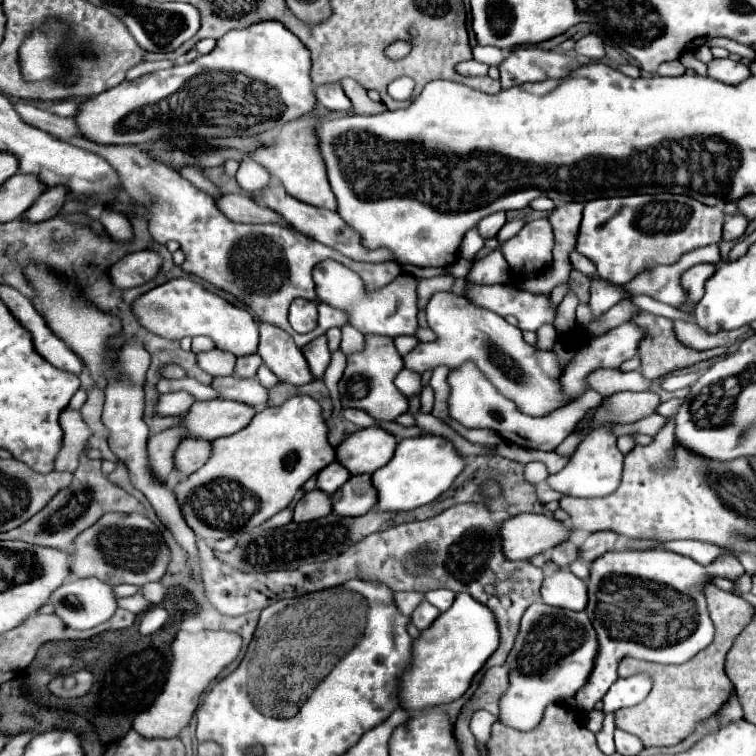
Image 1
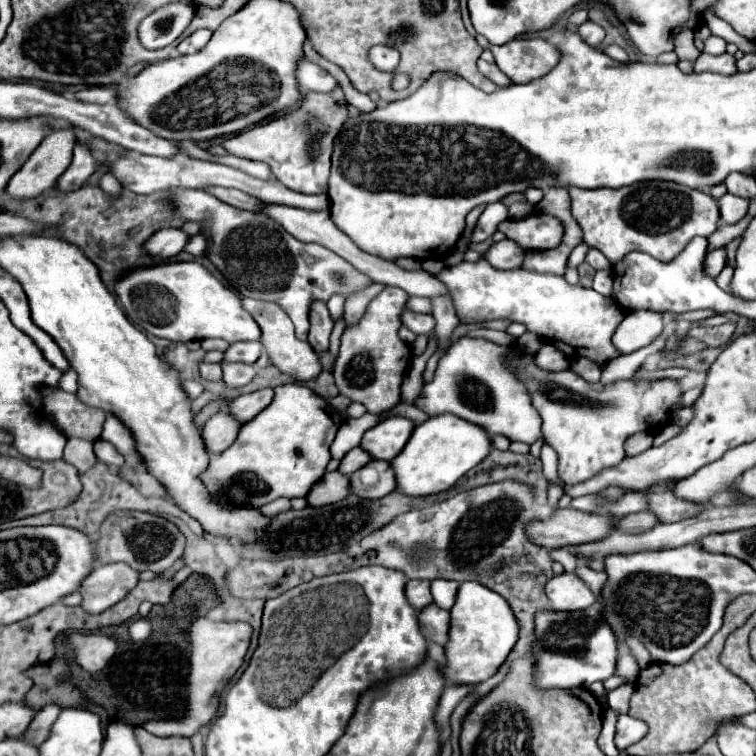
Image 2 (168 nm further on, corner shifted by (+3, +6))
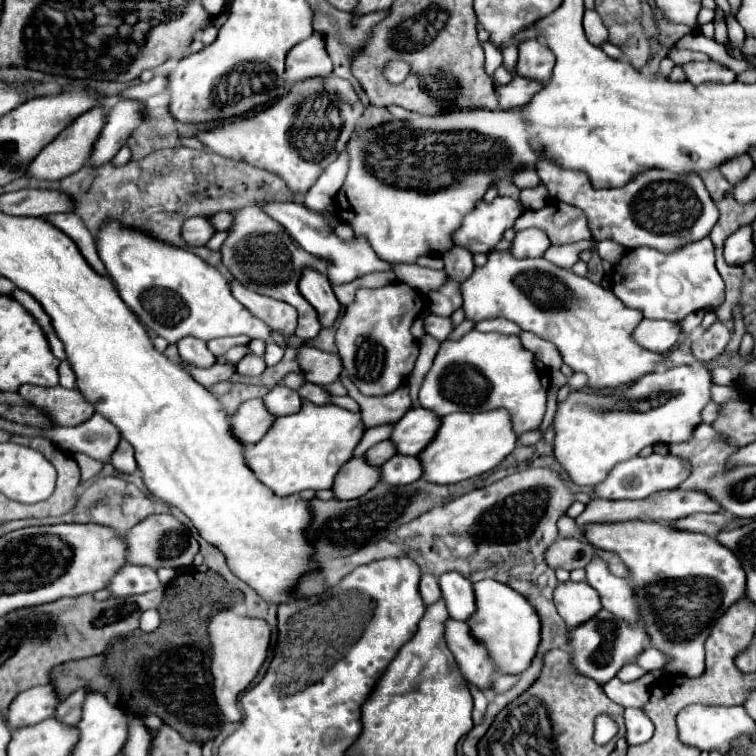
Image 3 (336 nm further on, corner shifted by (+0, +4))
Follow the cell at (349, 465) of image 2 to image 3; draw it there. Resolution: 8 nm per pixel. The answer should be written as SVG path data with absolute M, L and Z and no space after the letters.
M381 441L381 443L377 443L377 445L373 445L367 453L365 453L365 457L367 457L367 461L371 463L371 465L383 465L385 461L389 461L389 457L393 457L393 455L397 455L397 449L395 449L395 445L393 445L393 441Z

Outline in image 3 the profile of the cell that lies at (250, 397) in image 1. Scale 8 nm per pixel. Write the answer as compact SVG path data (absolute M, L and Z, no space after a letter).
M183 337L181 341L177 341L177 349L179 349L179 355L183 361L193 363L197 367L209 367L217 361L215 355L209 353L207 343L197 341L195 337Z

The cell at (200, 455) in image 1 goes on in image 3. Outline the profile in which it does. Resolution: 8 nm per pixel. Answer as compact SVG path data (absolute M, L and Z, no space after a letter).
M251 399L243 403L235 415L231 415L231 427L245 445L251 445L261 441L275 419L277 417L273 417L273 413L265 409L263 399Z

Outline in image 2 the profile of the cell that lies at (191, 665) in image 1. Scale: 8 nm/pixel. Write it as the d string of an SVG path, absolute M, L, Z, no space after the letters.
M198 617L190 625L190 675L188 675L188 709L182 719L166 721L148 721L144 729L156 737L192 737L202 725L210 723L218 709L218 697L226 689L228 681L234 677L238 667L244 661L244 655L250 645L252 627L248 623L212 623L204 617Z

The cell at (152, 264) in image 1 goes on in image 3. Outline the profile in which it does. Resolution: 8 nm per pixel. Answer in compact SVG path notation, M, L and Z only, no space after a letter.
M191 217L183 225L183 237L189 245L205 245L215 235L211 217Z

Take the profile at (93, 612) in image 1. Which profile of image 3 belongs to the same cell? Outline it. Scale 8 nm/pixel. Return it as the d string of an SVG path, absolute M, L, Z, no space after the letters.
M125 565L107 587L113 597L127 597L137 593L147 593L153 589L161 589L163 583L157 577L155 569L149 569L145 565Z

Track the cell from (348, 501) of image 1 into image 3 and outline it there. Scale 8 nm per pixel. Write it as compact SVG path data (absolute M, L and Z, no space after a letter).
M395 455L381 467L381 479L389 485L409 485L421 477L421 461L411 455Z

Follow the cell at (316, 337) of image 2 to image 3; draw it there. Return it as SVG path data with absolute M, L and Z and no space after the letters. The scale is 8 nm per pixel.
M305 267L299 281L299 291L317 309L321 325L329 327L341 309L341 303L333 293L329 277L311 267Z

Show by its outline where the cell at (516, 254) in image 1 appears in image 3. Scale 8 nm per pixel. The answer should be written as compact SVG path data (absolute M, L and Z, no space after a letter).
M561 201L549 203L545 209L539 209L539 211L525 211L515 221L515 231L527 229L527 227L537 227L547 231L551 243L575 243L583 239L593 241L585 213Z

